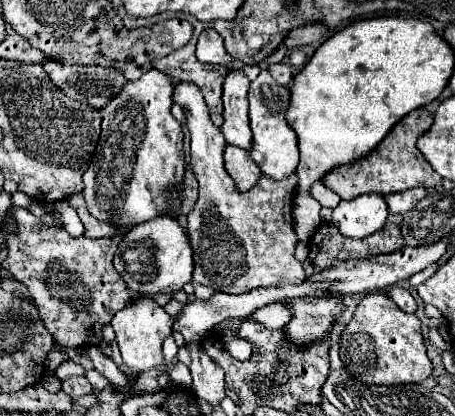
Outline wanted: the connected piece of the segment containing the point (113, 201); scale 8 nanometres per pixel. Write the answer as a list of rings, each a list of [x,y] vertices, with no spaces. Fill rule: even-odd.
[[[151,69],[145,75],[141,75],[137,81],[129,81],[123,91],[113,97],[103,109],[103,131],[101,139],[97,143],[93,163],[83,175],[83,197],[87,201],[87,211],[91,217],[99,221],[109,223],[123,223],[127,229],[133,229],[137,223],[143,223],[147,219],[155,219],[163,213],[167,213],[167,207],[181,205],[179,201],[179,189],[177,185],[183,181],[185,173],[185,161],[183,161],[183,129],[179,121],[171,115],[173,105],[173,81],[165,77],[161,71]],[[175,187],[175,197],[161,197],[167,195],[165,189]]]

